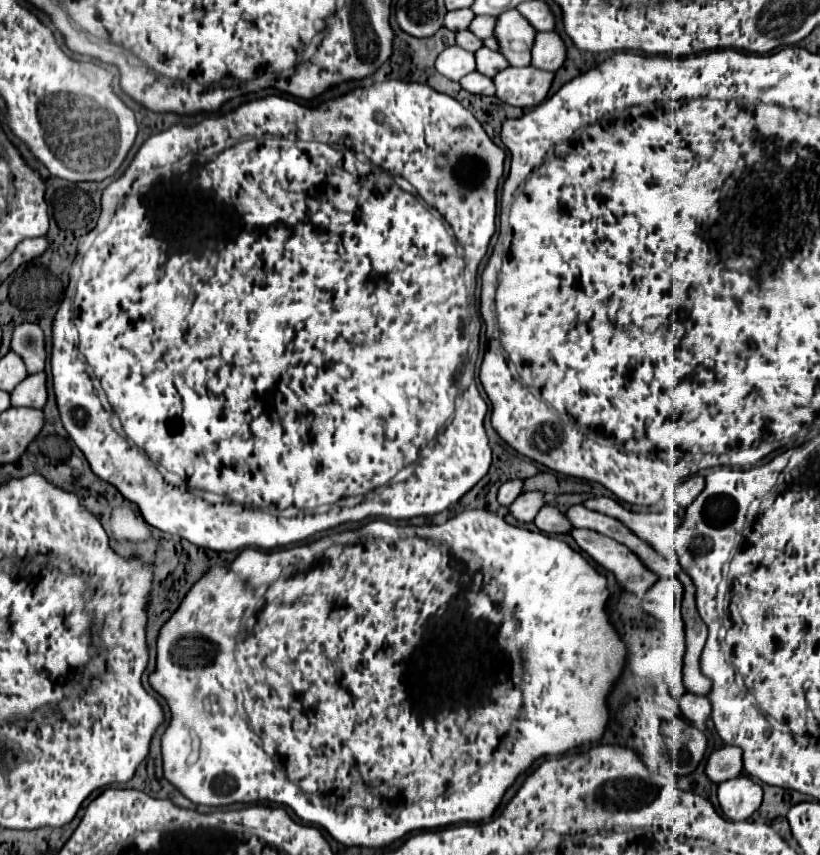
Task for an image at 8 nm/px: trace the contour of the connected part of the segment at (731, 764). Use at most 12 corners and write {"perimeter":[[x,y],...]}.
{"perimeter":[[741,748],[715,750],[705,766],[713,782],[737,778],[743,770]]}

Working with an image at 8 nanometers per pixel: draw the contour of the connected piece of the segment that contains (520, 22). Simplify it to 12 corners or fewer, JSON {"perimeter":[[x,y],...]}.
{"perimeter":[[517,12],[497,18],[495,36],[511,66],[529,66],[537,30]]}

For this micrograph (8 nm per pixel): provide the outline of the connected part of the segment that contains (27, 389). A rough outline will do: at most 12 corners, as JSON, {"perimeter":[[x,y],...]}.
{"perimeter":[[47,374],[27,376],[13,392],[13,406],[43,408]]}

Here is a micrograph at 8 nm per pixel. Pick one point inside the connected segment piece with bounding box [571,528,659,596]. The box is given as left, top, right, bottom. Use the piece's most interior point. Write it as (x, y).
(631, 573)

